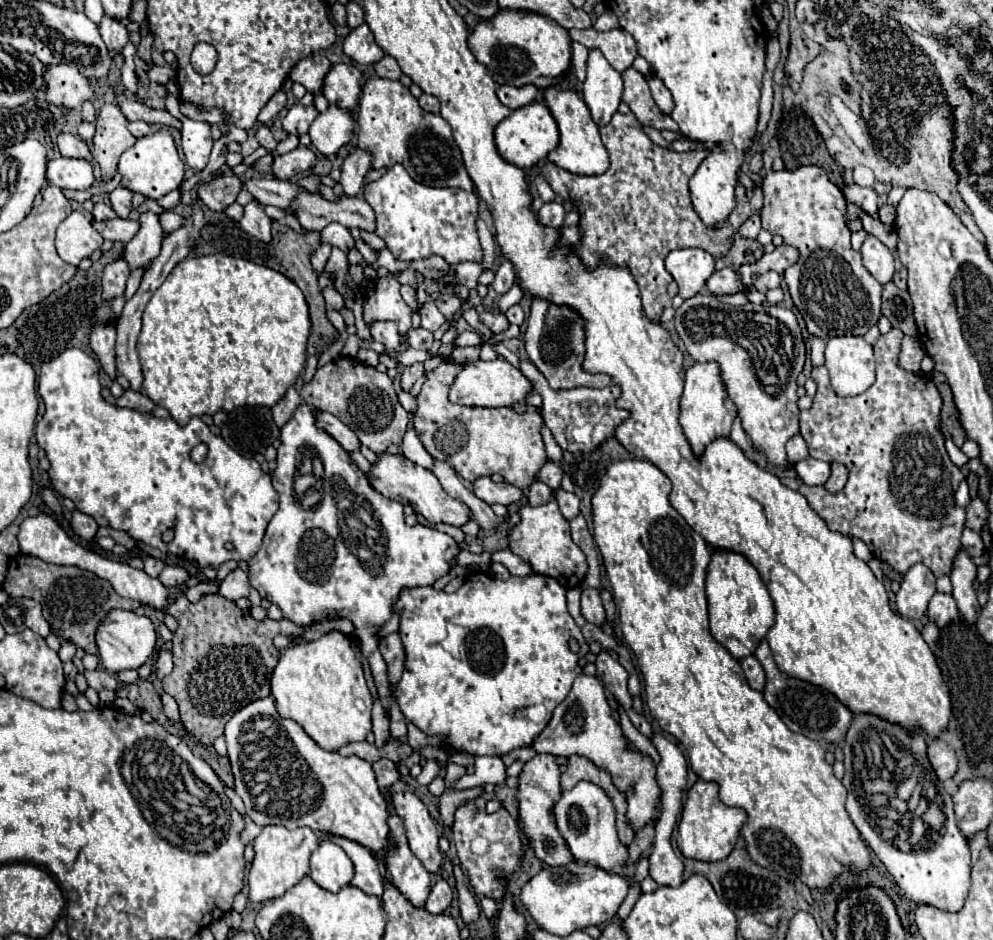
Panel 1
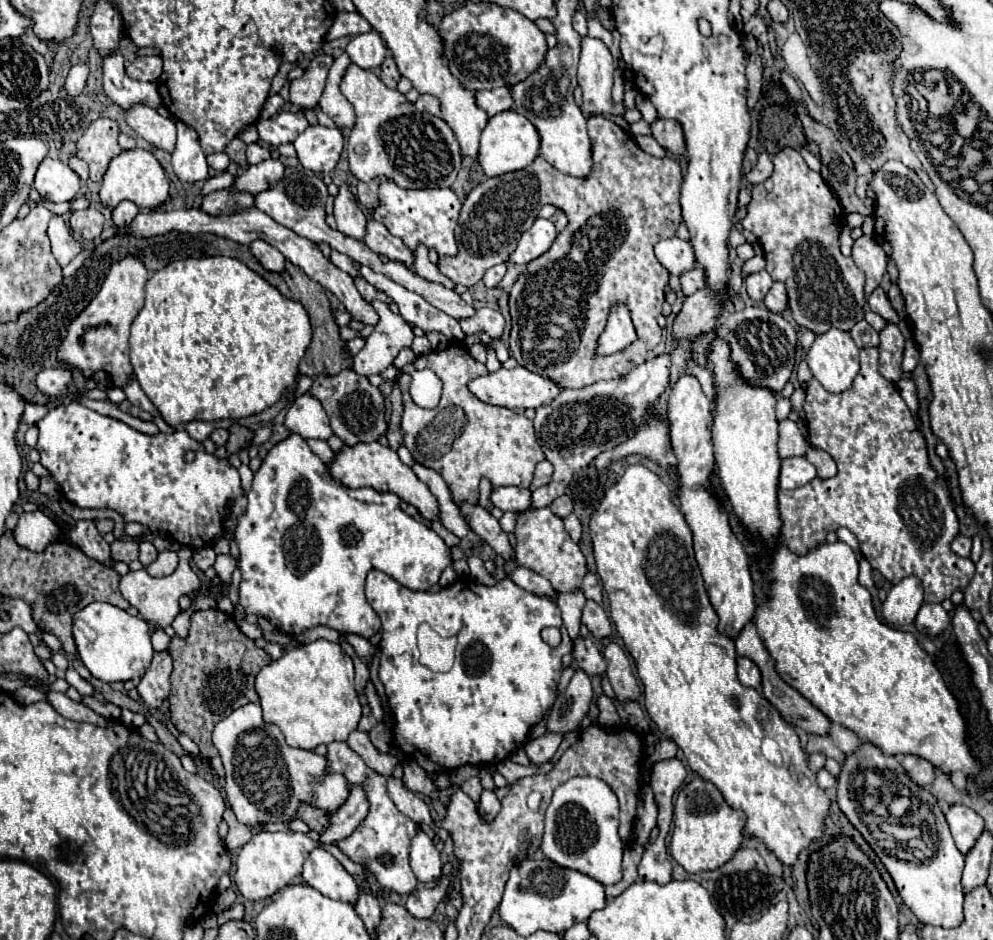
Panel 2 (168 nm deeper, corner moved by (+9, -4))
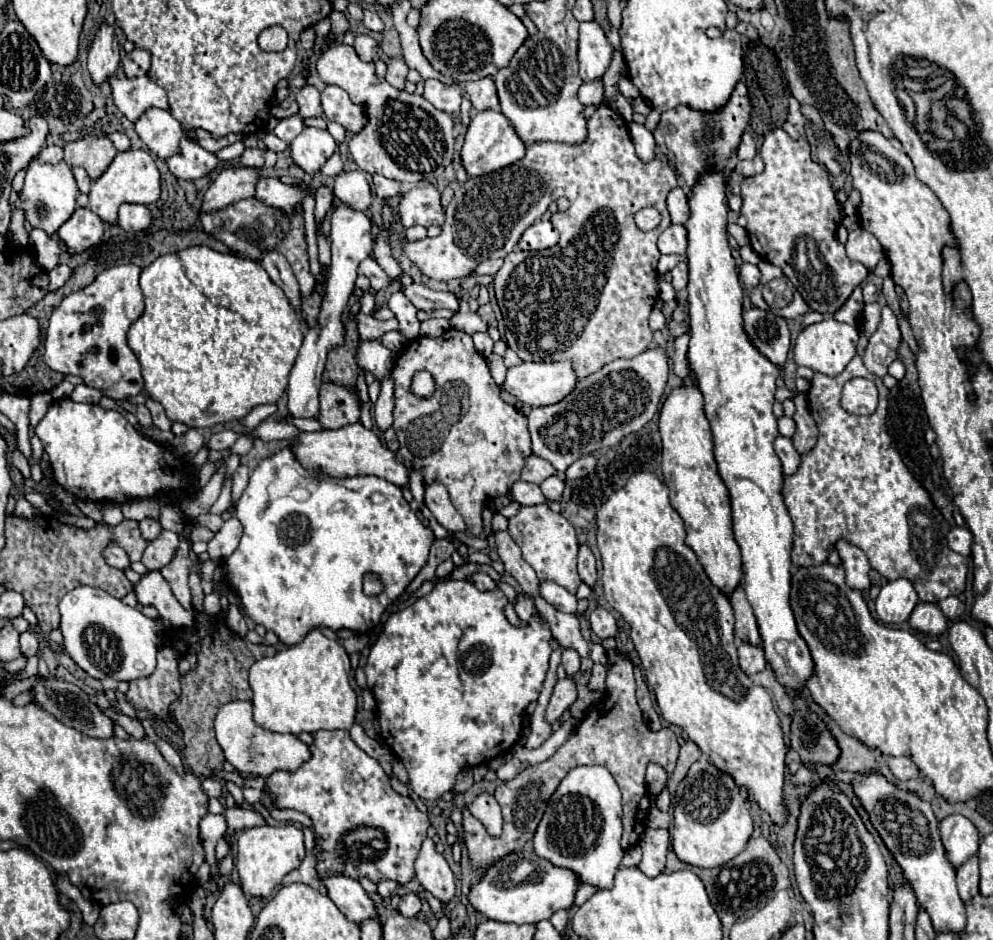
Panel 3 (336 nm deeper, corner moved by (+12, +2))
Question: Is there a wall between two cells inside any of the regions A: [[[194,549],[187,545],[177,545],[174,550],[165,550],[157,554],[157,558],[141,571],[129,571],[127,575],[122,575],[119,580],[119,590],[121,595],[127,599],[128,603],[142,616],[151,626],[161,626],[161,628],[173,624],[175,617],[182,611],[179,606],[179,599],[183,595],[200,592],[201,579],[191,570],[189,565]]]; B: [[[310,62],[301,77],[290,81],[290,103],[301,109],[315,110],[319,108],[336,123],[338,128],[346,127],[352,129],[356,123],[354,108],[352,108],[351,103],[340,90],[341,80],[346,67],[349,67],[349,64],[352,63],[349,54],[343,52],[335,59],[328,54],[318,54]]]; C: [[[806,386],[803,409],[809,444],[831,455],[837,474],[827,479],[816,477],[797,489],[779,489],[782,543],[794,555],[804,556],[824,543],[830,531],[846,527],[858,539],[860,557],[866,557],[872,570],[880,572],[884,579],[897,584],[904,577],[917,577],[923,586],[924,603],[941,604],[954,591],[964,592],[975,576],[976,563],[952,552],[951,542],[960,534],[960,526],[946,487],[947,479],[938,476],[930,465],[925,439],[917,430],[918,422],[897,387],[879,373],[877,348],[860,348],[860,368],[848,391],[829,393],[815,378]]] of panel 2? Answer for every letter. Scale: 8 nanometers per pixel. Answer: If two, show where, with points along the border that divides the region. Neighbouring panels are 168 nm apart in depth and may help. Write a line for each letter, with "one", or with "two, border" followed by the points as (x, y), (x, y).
A: two, border (176, 548), (178, 560), (176, 566), (169, 574), (159, 577), (152, 576), (145, 569)
B: two, border (334, 59), (328, 69), (324, 88), (317, 103), (318, 107)
C: one

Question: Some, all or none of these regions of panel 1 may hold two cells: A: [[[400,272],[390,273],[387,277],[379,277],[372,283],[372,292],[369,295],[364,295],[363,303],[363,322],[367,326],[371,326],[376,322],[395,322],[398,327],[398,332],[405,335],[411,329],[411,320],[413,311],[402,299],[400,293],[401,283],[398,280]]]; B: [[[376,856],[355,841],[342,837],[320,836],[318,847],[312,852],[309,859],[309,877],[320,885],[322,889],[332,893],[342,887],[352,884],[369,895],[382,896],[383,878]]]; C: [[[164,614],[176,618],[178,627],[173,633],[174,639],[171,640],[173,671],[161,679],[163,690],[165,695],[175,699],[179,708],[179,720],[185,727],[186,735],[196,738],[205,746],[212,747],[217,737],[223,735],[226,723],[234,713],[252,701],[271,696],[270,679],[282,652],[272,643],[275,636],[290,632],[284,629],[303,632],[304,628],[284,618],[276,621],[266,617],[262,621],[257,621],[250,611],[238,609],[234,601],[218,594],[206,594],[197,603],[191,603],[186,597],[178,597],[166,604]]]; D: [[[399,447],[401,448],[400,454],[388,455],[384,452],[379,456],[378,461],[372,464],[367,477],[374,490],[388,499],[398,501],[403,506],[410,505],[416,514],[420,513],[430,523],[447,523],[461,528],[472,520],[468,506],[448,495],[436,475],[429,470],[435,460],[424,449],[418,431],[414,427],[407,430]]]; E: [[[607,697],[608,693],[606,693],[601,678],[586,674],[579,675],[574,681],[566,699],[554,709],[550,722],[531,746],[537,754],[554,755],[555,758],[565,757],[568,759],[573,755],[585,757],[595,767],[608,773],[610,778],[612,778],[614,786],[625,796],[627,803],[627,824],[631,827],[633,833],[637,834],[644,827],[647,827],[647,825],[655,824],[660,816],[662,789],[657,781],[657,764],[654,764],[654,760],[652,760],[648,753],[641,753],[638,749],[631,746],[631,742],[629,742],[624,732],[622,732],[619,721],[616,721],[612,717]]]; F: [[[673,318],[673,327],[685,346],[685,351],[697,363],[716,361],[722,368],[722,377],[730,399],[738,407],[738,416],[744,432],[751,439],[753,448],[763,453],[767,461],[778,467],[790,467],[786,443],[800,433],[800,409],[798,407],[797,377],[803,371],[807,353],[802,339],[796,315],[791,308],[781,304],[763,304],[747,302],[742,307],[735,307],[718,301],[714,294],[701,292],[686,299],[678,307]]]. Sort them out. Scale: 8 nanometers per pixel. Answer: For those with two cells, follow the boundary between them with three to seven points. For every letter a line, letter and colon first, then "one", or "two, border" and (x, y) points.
A: one
B: two, border (331, 839), (345, 852), (352, 863), (353, 876), (350, 880), (351, 883)
C: one
D: two, border (400, 453), (414, 462), (428, 470)
E: one
F: one

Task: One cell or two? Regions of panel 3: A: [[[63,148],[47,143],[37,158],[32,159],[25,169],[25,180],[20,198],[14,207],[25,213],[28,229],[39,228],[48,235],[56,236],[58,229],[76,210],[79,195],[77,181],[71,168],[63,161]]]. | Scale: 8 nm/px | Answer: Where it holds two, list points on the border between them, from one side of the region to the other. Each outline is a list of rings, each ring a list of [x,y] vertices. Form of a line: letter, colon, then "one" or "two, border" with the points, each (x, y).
A: two, border (37, 158), (44, 162), (53, 163), (62, 160)

